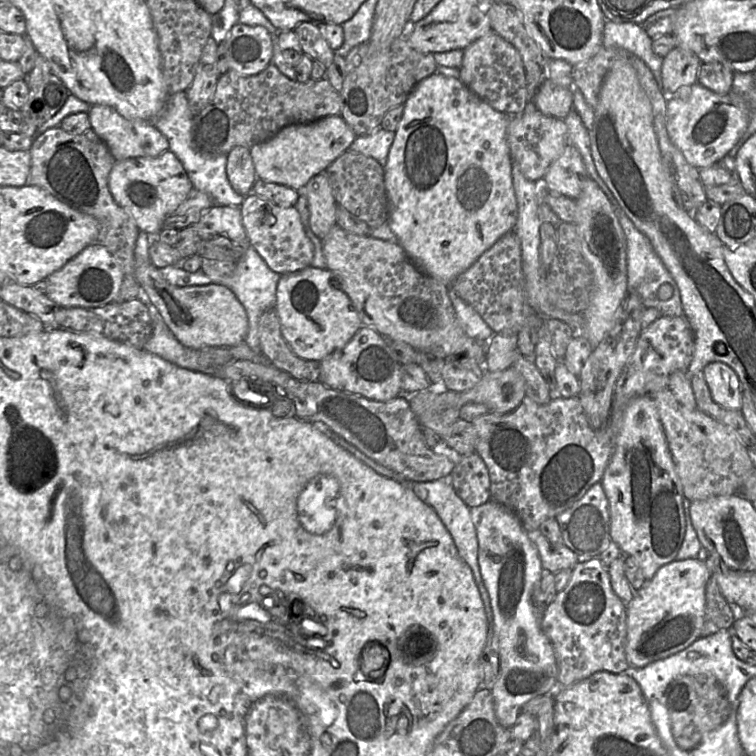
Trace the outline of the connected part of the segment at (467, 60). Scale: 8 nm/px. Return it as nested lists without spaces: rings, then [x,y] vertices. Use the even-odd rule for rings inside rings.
[[[492,31],[474,41],[463,51],[460,80],[495,110],[510,116],[522,113],[529,101],[525,69],[517,49]]]

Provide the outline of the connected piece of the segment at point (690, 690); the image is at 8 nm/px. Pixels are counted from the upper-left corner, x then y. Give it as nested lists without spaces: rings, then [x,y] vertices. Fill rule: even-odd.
[[[683,676],[671,684],[666,696],[673,738],[683,750],[694,749],[703,736],[719,728],[728,718],[730,704],[724,688],[713,676]]]

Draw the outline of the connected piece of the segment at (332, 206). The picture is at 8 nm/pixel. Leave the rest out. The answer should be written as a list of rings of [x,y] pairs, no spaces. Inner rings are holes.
[[[326,173],[314,176],[302,189],[308,200],[310,227],[314,234],[323,240],[337,225],[336,211],[338,203]]]

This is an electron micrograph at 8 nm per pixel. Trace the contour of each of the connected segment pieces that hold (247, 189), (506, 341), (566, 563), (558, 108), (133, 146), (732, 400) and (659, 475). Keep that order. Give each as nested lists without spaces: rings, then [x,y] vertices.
[[[237,146],[228,153],[226,171],[235,192],[242,196],[252,193],[257,174],[248,148]]]
[[[493,334],[486,344],[483,369],[488,372],[499,372],[512,367],[518,353],[517,341],[517,335],[514,334]]]
[[[540,533],[532,536],[545,572],[556,573],[565,569],[573,569],[580,562],[578,556],[567,546],[555,547]]]
[[[548,78],[538,88],[532,102],[542,114],[564,120],[573,109],[573,88],[556,85]]]
[[[103,104],[91,105],[89,119],[91,128],[106,144],[115,161],[138,157],[157,157],[169,150],[167,138],[151,121],[127,119],[114,107]]]
[[[712,362],[702,372],[712,399],[718,405],[730,410],[741,410],[743,391],[734,370],[722,362]]]
[[[649,395],[638,396],[627,404],[622,424],[616,433],[612,457],[600,483],[609,502],[611,539],[623,555],[635,558],[648,582],[662,566],[676,559],[686,531],[683,508],[686,497],[657,408]]]

